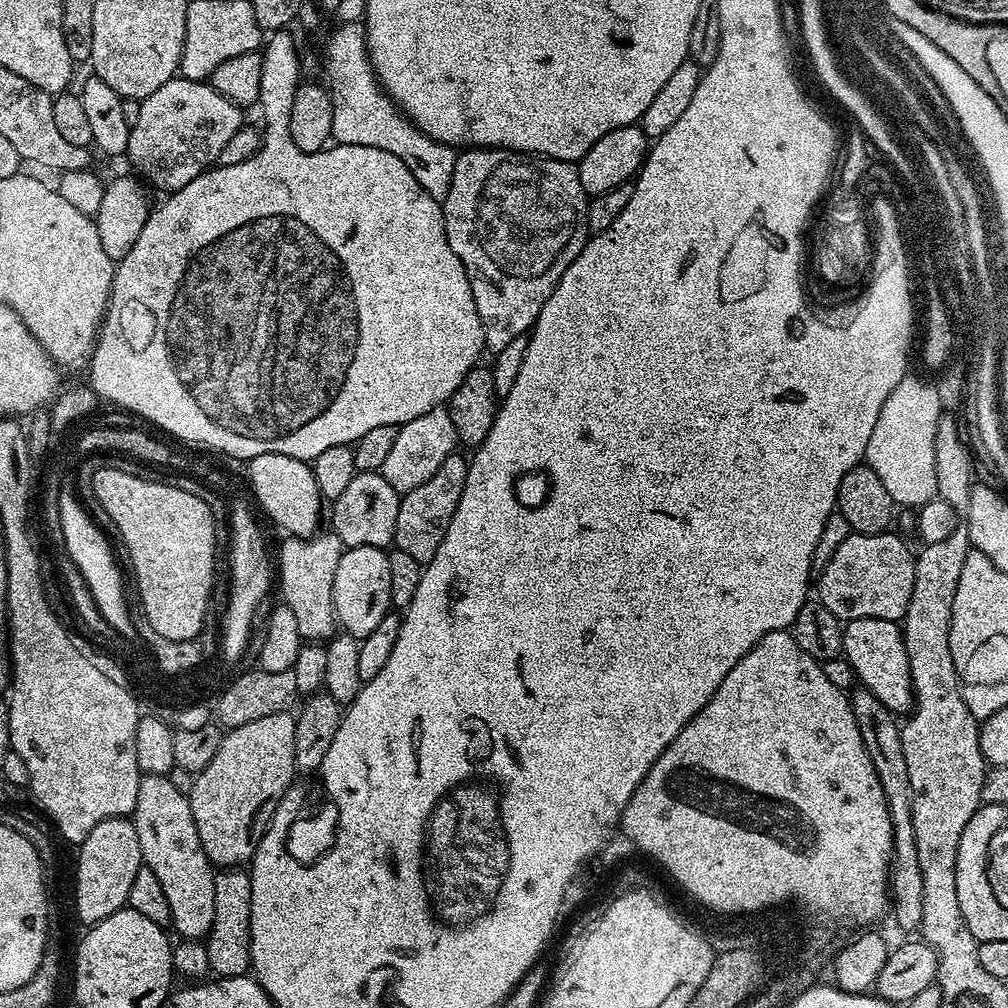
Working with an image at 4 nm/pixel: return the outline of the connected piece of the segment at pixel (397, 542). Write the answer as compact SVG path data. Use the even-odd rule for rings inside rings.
M453 454L438 466L435 474L430 474L422 486L414 486L414 490L403 493L398 506L398 526L394 526L394 547L410 554L414 562L427 566L434 554L438 554L438 546L442 546L442 538L450 530L450 518L454 518L454 510L458 510L458 502L462 498L462 490L466 486L468 460Z

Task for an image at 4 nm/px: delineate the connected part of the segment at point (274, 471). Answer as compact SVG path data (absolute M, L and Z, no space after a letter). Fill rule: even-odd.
M271 452L270 454L258 454L249 461L247 468L252 471L260 499L264 501L265 507L275 517L272 524L277 529L285 528L288 531L285 533L289 537L303 536L307 538L317 535L318 529L321 527L319 524L322 497L315 475L305 461L290 458L286 454Z

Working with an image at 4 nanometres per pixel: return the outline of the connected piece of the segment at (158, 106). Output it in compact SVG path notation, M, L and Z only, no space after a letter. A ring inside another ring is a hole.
M173 78L140 101L140 106L138 122L128 129L126 160L149 185L161 188L164 194L177 192L213 167L224 147L239 137L245 123L241 108L203 80Z

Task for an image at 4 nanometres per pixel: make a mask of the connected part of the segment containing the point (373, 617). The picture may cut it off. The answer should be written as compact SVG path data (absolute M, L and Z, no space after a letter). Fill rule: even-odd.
M374 546L347 549L342 558L338 558L338 570L334 574L334 610L337 625L347 635L363 638L378 627L378 622L386 618L391 608L388 552Z

